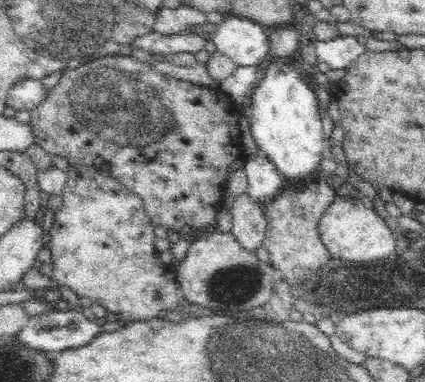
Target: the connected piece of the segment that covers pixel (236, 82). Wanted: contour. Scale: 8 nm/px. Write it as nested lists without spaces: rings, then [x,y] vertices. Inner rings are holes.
[[[254,65],[238,66],[230,76],[219,82],[218,87],[227,94],[238,111],[248,104],[246,95],[252,92],[257,69],[258,66]]]

